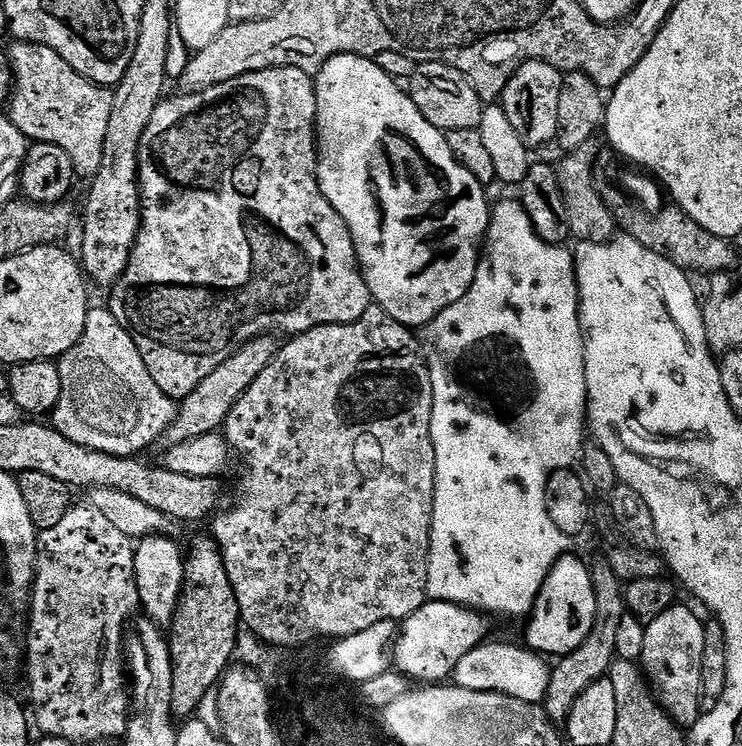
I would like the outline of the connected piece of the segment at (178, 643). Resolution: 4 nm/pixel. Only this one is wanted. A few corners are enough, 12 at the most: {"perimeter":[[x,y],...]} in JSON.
{"perimeter":[[211,535],[193,542],[170,625],[173,717],[233,663],[238,602]]}

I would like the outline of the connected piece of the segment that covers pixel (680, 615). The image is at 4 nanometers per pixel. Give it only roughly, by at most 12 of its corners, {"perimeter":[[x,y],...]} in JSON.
{"perimeter":[[673,606],[639,663],[681,729],[702,715],[705,621]]}

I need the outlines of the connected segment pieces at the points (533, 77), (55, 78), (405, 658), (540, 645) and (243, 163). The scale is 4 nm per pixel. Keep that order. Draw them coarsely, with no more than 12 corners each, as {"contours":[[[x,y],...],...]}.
{"contours":[[[528,60],[504,85],[510,126],[530,150],[558,137],[565,73]],[[50,46],[7,49],[8,119],[66,150],[77,177],[102,162],[113,89]],[[429,599],[399,625],[395,671],[436,686],[489,639],[474,608]],[[552,567],[526,617],[527,647],[568,656],[594,626],[592,570]],[[316,86],[161,100],[110,310],[182,402],[374,301]]]}

